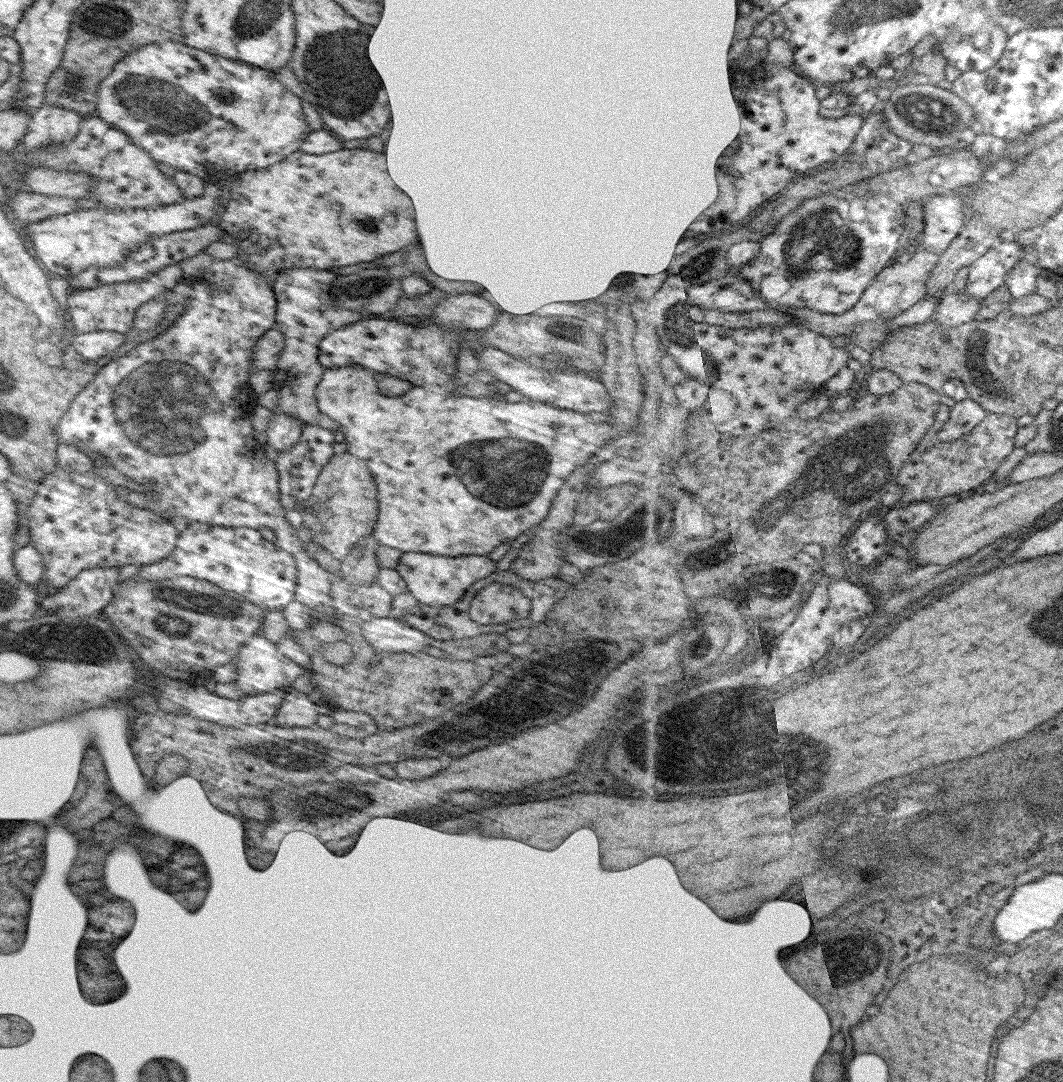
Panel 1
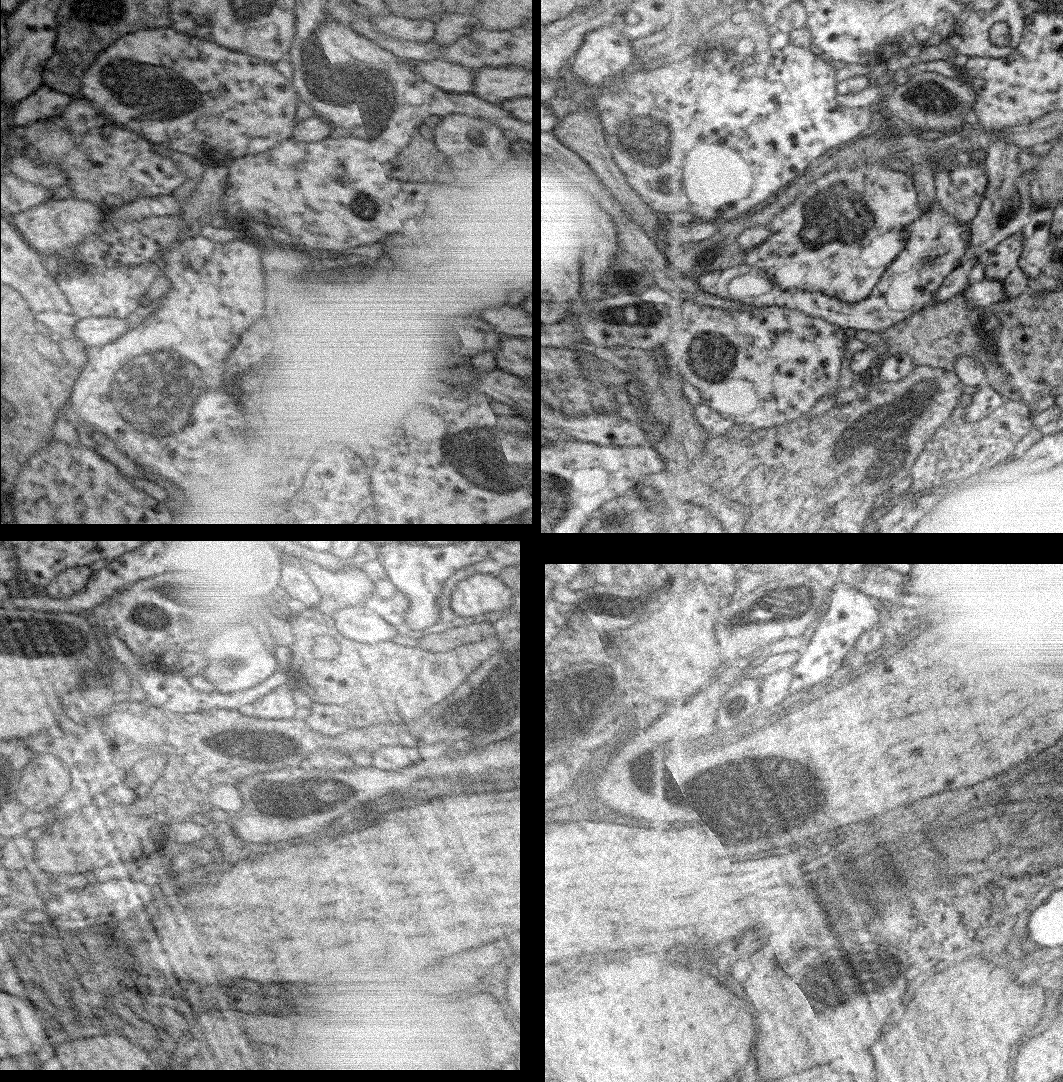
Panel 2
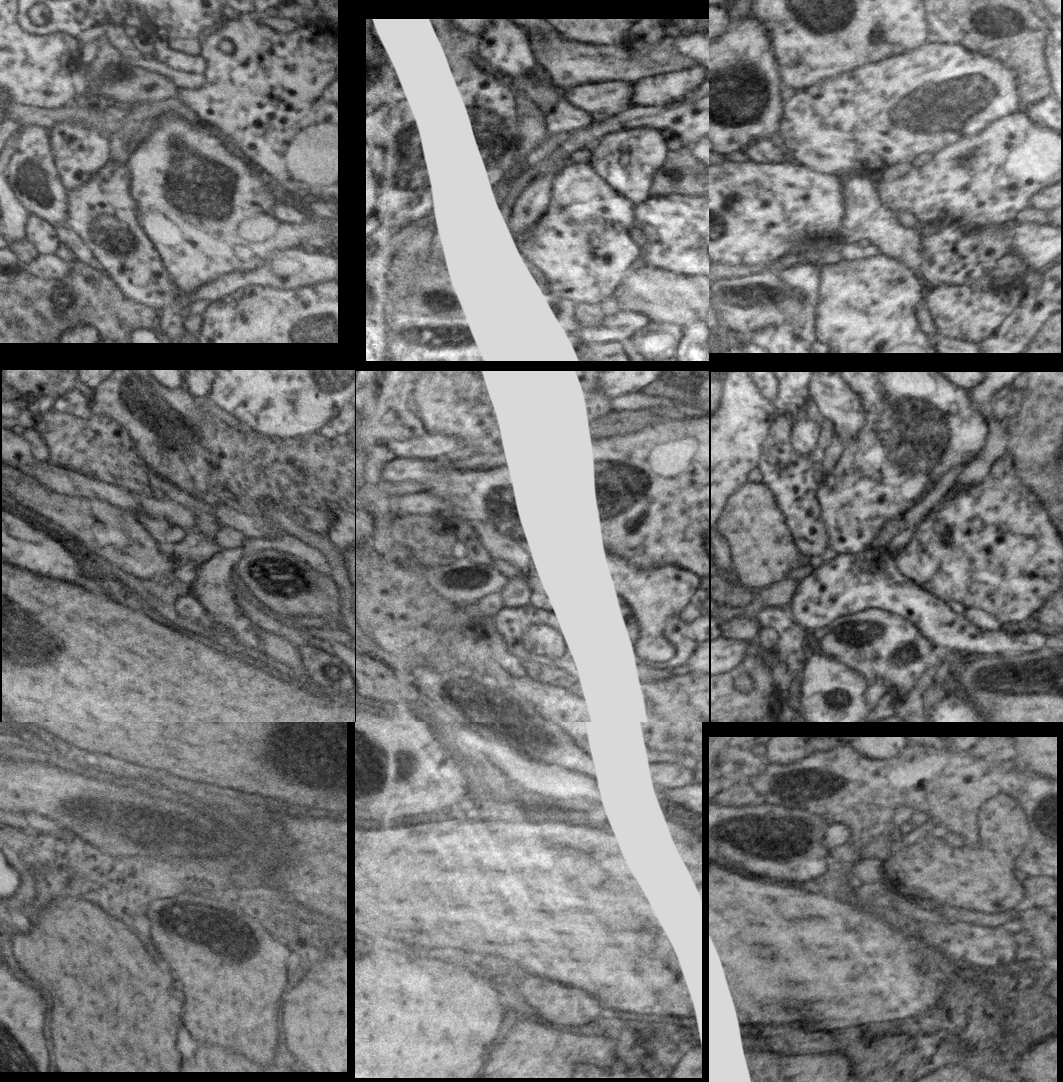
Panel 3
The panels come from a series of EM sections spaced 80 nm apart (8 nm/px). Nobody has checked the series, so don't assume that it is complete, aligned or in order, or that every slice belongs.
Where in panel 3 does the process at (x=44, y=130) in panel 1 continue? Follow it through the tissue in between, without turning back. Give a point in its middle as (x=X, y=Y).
(x=1048, y=113)

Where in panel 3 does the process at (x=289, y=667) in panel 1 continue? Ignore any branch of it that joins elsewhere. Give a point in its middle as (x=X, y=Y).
(x=832, y=696)

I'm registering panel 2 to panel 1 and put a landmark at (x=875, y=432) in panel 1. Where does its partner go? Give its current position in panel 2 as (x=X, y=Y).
(x=889, y=419)

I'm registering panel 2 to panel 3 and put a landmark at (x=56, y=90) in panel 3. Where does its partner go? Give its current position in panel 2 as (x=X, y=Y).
(x=985, y=111)

